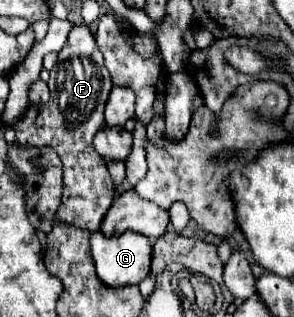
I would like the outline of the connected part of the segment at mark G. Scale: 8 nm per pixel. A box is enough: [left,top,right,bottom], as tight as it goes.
[89,232,151,286]

